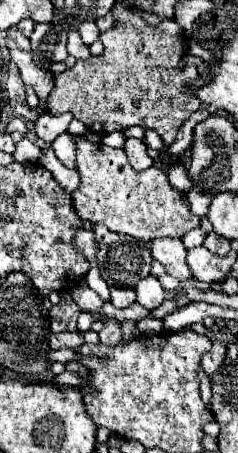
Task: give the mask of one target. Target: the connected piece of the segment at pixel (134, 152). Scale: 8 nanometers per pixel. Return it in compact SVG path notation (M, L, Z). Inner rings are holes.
M128 138L126 144L124 144L124 150L126 150L128 160L130 160L130 164L132 164L134 170L140 172L140 170L146 170L146 168L152 166L152 158L148 156L146 144L144 144L142 140L138 140L138 138Z

